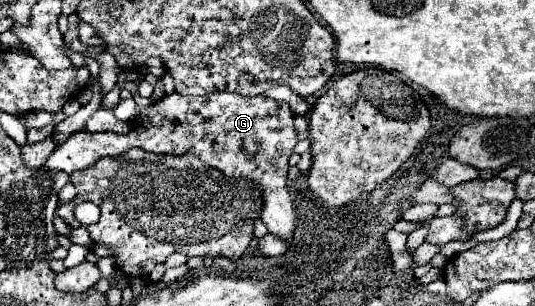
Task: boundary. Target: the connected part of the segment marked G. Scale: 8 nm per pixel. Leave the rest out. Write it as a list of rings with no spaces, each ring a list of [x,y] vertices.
[[[178,93],[166,95],[160,101],[156,101],[152,107],[142,111],[134,121],[132,121],[132,131],[128,135],[116,135],[116,133],[88,133],[88,131],[78,131],[74,133],[68,141],[58,145],[46,159],[44,167],[50,171],[62,171],[72,175],[74,171],[86,169],[90,163],[98,161],[100,157],[106,155],[120,155],[132,147],[140,147],[144,151],[152,153],[168,153],[168,155],[182,155],[184,151],[196,153],[204,163],[210,167],[220,169],[222,173],[228,173],[232,177],[248,177],[258,187],[264,191],[264,209],[262,209],[262,221],[268,227],[268,233],[286,241],[288,245],[294,245],[294,207],[292,199],[288,195],[288,157],[294,151],[294,145],[298,143],[296,139],[296,129],[292,123],[292,111],[284,101],[268,99],[264,95],[250,97],[246,101],[244,97],[234,97],[234,93],[214,93],[206,97],[182,97]]]

